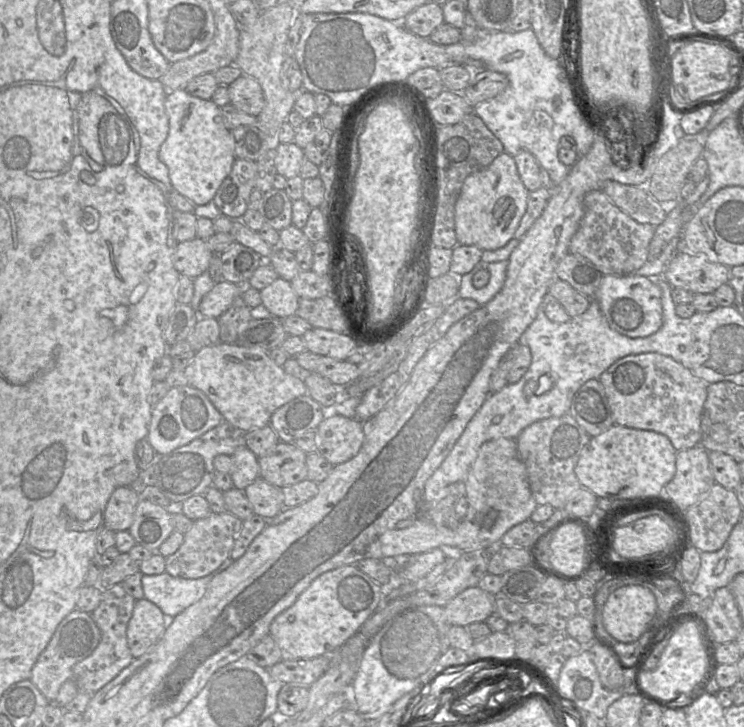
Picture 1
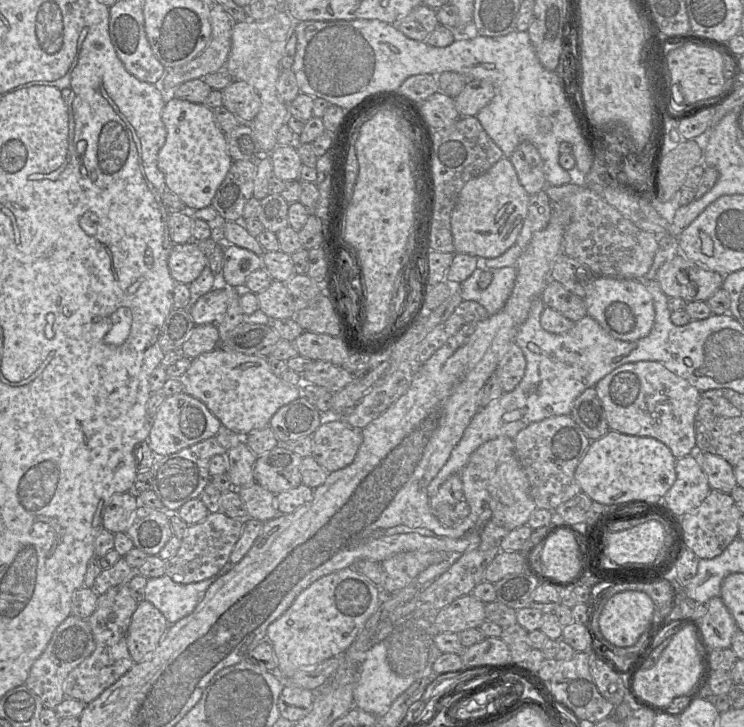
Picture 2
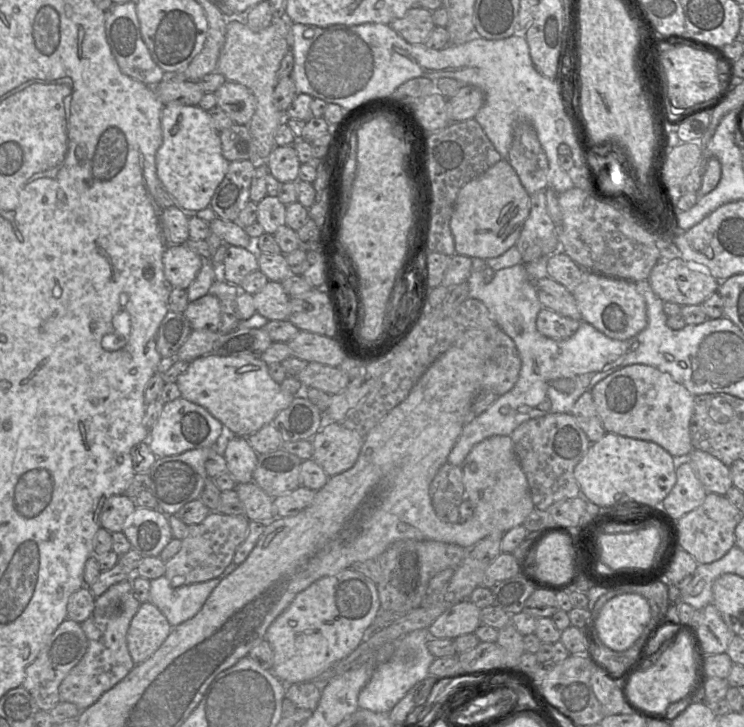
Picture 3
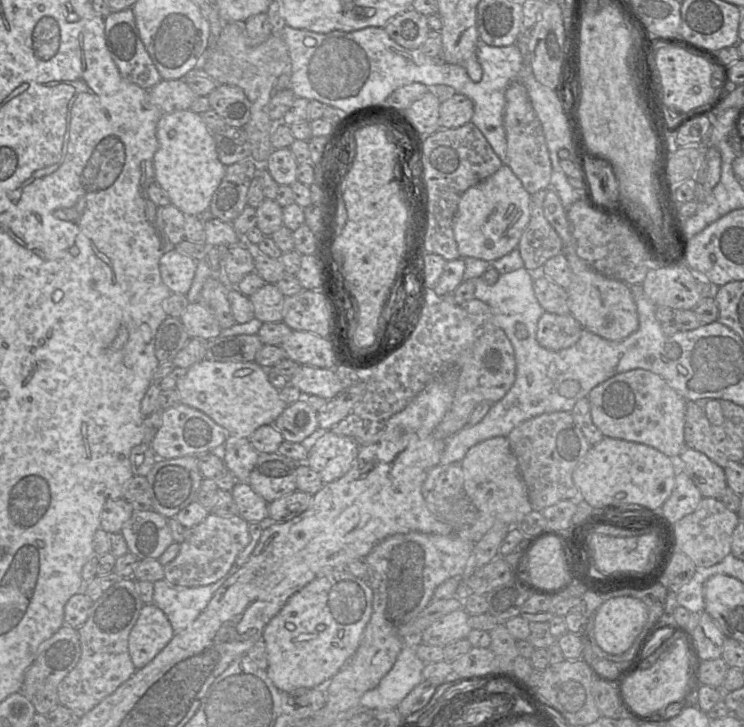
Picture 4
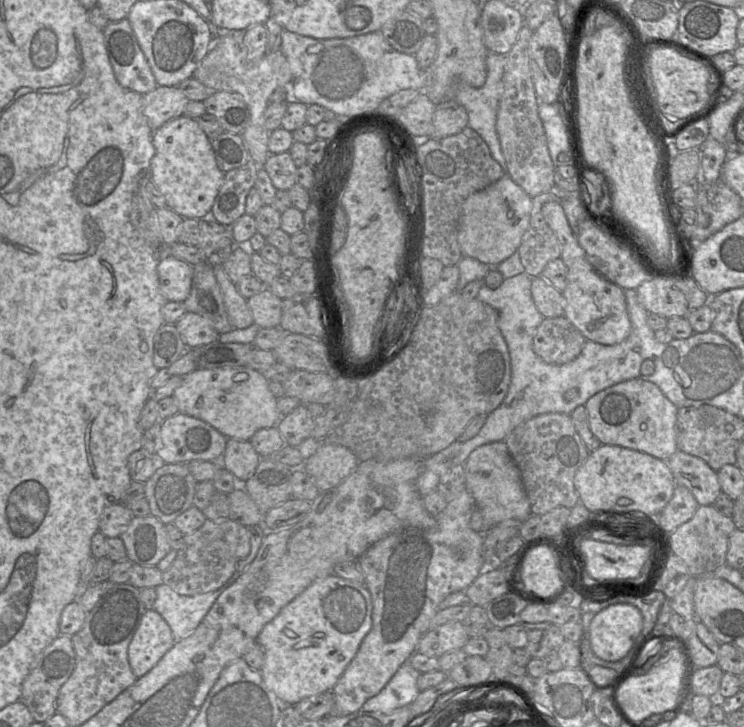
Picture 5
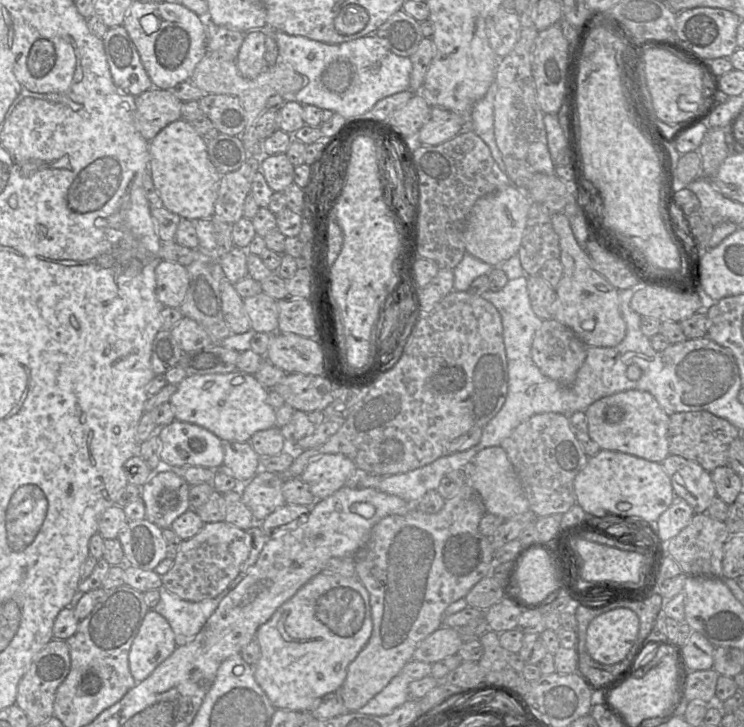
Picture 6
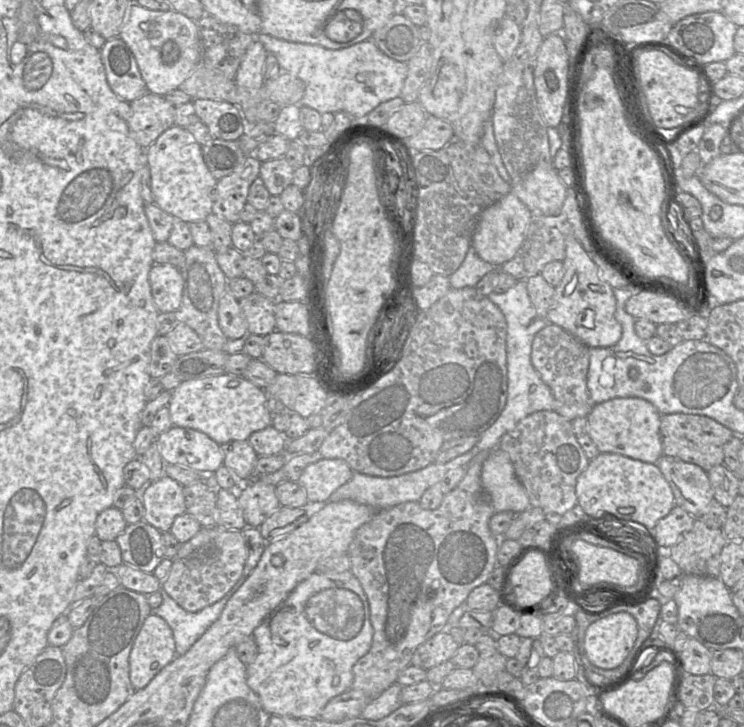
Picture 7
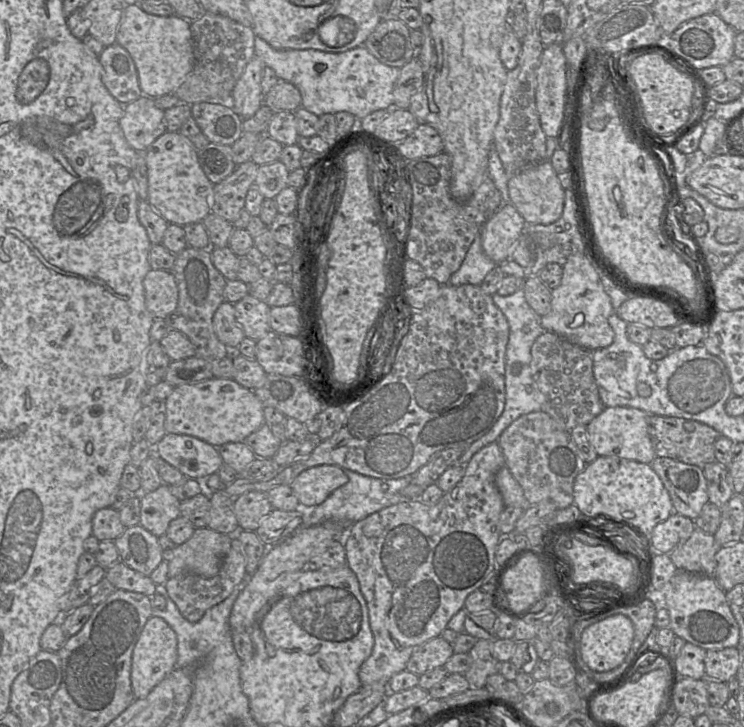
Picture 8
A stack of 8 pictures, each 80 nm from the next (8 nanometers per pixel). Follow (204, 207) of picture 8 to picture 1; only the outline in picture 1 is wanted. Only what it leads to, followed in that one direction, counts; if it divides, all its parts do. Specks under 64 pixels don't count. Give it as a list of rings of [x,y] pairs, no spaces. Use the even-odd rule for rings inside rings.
[[[185,89],[167,91],[165,110],[168,116],[168,135],[160,147],[159,159],[168,168],[175,191],[194,206],[213,201],[217,189],[229,175],[236,159],[231,132],[225,127],[221,107],[212,100],[188,94]]]

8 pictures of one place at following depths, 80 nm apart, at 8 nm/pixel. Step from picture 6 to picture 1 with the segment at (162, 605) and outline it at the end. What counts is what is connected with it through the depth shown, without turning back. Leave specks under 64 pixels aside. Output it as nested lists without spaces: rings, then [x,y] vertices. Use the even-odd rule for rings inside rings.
[[[227,558],[216,570],[197,579],[175,577],[167,572],[142,575],[144,598],[157,605],[166,617],[175,617],[197,602],[212,579],[228,568],[234,560]]]

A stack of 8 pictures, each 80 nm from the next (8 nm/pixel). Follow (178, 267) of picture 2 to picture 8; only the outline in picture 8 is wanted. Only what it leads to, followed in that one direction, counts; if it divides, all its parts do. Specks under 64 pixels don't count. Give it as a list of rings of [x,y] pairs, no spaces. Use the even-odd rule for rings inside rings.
[[[150,269],[143,279],[144,300],[155,318],[167,318],[178,304],[178,286],[169,270]]]

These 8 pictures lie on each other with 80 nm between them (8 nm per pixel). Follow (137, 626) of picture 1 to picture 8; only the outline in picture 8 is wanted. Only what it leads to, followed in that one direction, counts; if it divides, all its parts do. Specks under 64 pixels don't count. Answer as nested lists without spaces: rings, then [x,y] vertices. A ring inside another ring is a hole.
[[[152,616],[146,622],[133,649],[131,684],[136,699],[145,698],[171,671],[177,667],[177,637],[173,629],[160,617]]]

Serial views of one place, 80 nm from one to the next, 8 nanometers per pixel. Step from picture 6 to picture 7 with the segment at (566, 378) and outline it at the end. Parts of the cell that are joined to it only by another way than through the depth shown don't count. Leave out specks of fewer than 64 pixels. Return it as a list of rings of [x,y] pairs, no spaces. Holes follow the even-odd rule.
[[[547,323],[534,337],[531,362],[542,381],[550,388],[558,414],[571,422],[588,416],[595,405],[587,388],[589,347],[561,327]]]

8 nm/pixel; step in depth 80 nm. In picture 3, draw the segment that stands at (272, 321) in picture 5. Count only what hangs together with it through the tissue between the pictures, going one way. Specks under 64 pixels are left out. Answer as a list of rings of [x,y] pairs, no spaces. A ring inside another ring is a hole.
[[[268,281],[267,284],[253,295],[256,312],[271,320],[287,320],[290,297],[281,282]]]

